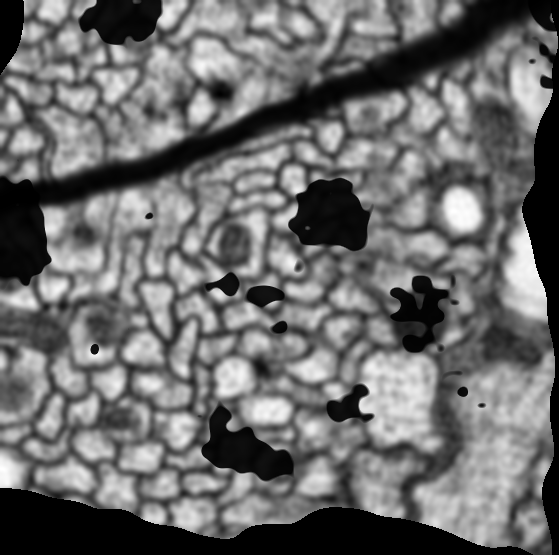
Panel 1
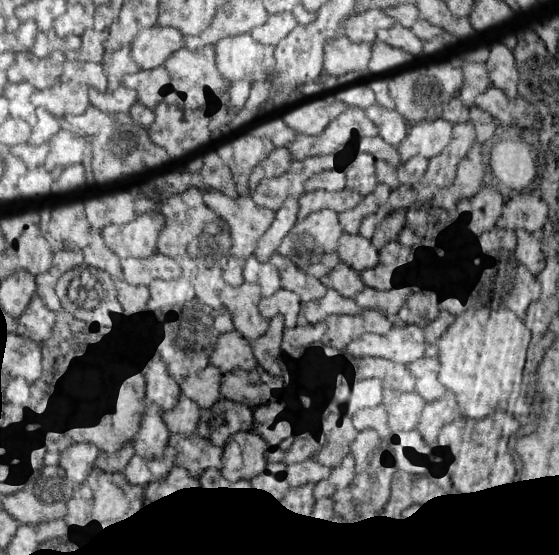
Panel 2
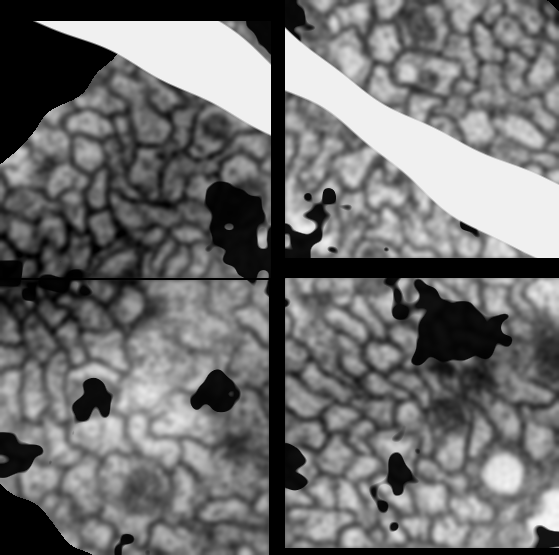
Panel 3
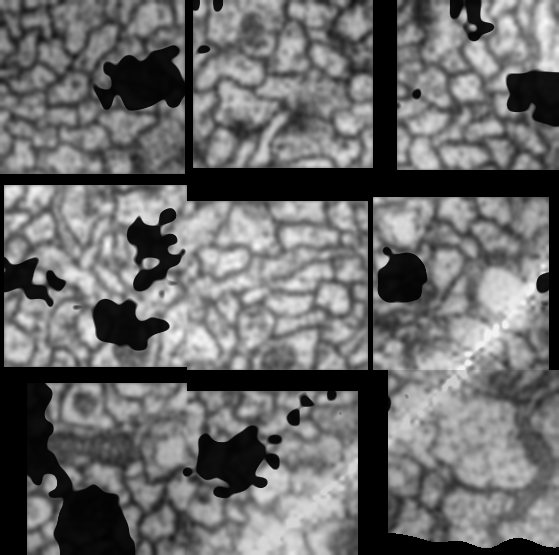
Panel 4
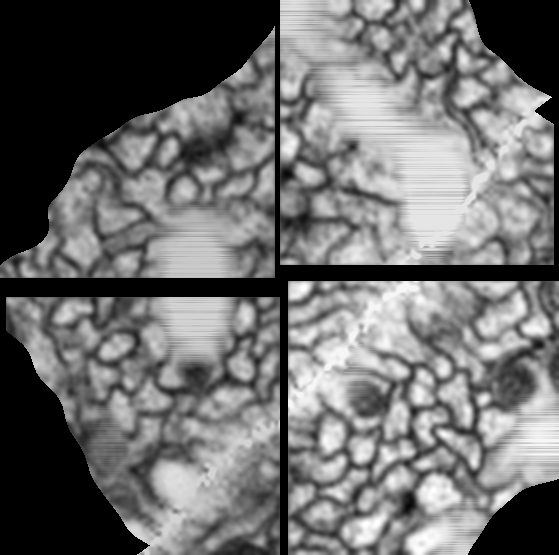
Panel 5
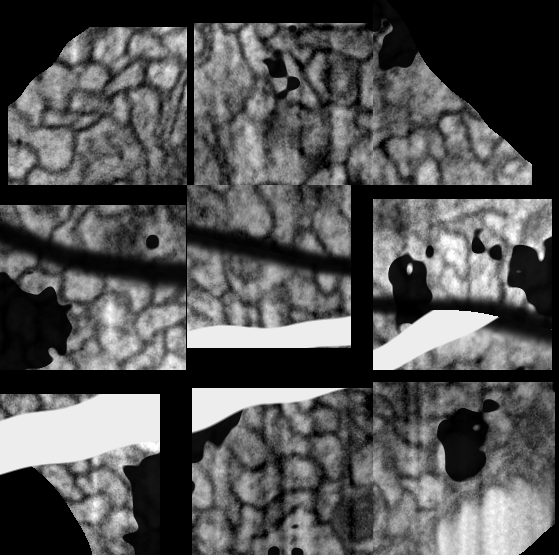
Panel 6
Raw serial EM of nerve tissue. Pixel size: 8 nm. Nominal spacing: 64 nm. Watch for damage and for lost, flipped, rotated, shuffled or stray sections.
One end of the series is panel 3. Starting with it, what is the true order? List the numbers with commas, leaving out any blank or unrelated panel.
3, 4, 6, 1, 5, 2

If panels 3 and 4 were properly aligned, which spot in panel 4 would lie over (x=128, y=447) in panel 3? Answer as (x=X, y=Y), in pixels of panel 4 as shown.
(x=216, y=55)

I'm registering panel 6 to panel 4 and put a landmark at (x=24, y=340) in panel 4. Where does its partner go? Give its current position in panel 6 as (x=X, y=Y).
(x=64, y=156)

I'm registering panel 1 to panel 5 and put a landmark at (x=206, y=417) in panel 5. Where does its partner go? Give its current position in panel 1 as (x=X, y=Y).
(x=390, y=162)

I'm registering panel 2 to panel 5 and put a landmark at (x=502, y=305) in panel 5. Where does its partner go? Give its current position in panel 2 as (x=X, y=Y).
(x=145, y=263)

